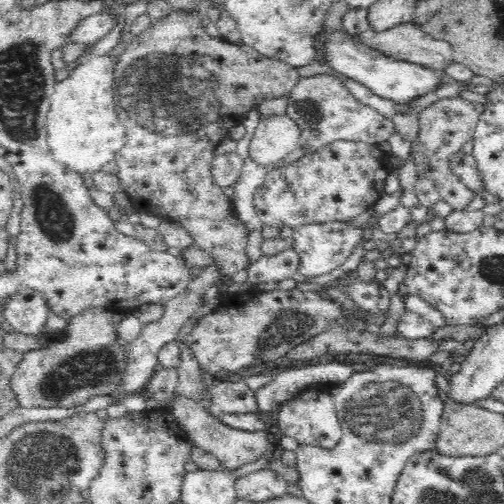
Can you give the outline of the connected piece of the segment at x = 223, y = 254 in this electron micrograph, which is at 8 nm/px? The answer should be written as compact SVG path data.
M171 11L166 18L163 20L160 20L159 22L152 22L150 27L144 31L138 38L134 38L133 41L124 48L124 52L120 54L119 59L117 60L115 66L114 66L114 93L116 94L116 112L120 117L120 120L122 123L124 123L125 129L126 129L126 136L128 137L126 139L125 145L119 150L117 153L117 156L115 157L116 165L119 167L119 173L117 176L120 179L120 188L127 192L127 196L130 202L130 206L133 208L136 208L136 210L147 212L150 214L153 214L154 216L159 216L164 218L165 220L172 220L174 222L177 222L178 224L182 225L188 233L190 233L190 236L196 241L195 245L200 247L201 249L204 249L208 251L212 256L216 257L218 259L218 263L222 265L222 274L233 274L234 272L241 270L242 268L246 268L248 266L247 264L247 258L245 258L245 249L247 248L245 246L246 242L246 236L243 231L243 223L240 222L234 215L229 203L229 198L224 195L221 188L219 186L216 186L214 183L212 183L212 177L210 177L210 166L212 166L212 161L214 160L213 151L214 148L218 145L220 140L224 138L225 136L228 136L228 130L230 128L234 128L237 124L240 124L242 122L244 116L252 109L258 107L260 104L264 103L266 100L270 100L270 98L278 98L278 96L287 96L290 94L290 90L294 88L296 85L296 82L298 82L298 79L301 78L300 74L298 73L297 68L294 68L292 66L289 66L288 64L279 62L278 60L273 60L270 58L264 57L262 54L259 54L257 51L251 50L249 47L244 46L241 42L237 44L231 44L223 41L219 38L213 38L212 36L209 36L206 33L205 28L200 26L201 19L198 16L198 13L194 12L194 14L184 14L183 12L176 12Z

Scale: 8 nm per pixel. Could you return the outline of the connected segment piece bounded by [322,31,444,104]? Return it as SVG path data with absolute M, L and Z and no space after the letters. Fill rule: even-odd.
M345 31L322 34L322 40L326 41L324 47L327 49L329 65L336 72L360 82L363 86L368 86L375 95L388 98L397 104L412 104L422 96L437 92L444 85L442 69L427 68L425 65L412 64L380 55L356 43L354 36L350 36Z

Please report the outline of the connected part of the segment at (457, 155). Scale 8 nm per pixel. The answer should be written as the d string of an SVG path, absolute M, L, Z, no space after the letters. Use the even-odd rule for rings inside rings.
M460 149L448 155L448 169L469 189L475 192L484 192L487 189L484 172L474 153L466 154L463 149Z

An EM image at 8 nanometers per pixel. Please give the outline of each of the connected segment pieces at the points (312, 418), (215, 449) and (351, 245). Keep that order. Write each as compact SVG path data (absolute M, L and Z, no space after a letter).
M307 385L279 410L278 428L285 435L296 438L302 445L316 445L322 448L334 446L341 437L341 424L334 404L335 396L335 386Z
M176 393L171 408L177 419L186 425L189 435L196 441L196 446L215 456L231 472L247 462L258 460L268 448L269 442L264 430L244 431L228 428L225 424L220 424L210 411L206 411L189 396Z
M341 220L326 221L325 223L301 224L293 228L291 247L298 255L297 272L308 278L316 278L328 274L342 266L354 252L358 244L362 244L370 234L369 226L352 224Z

